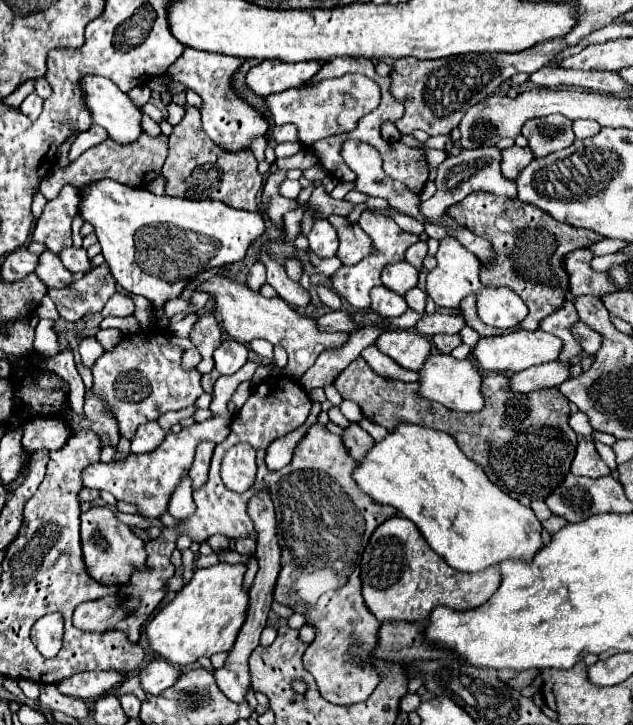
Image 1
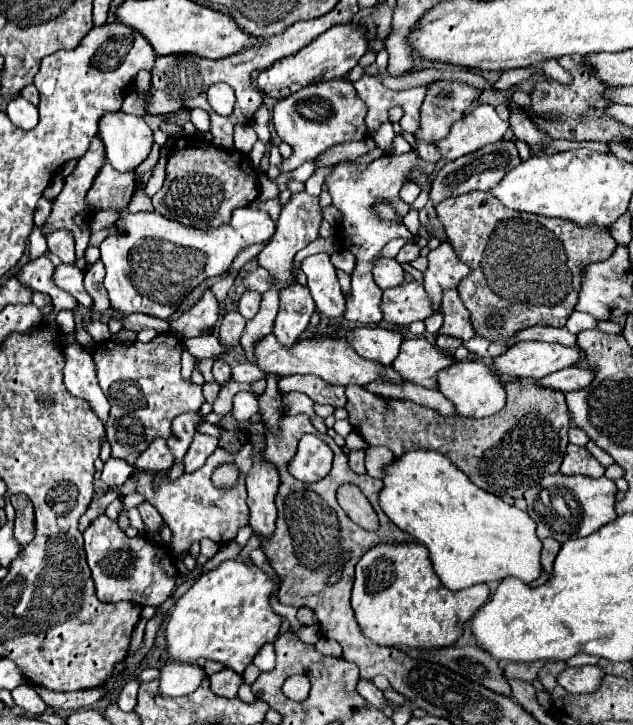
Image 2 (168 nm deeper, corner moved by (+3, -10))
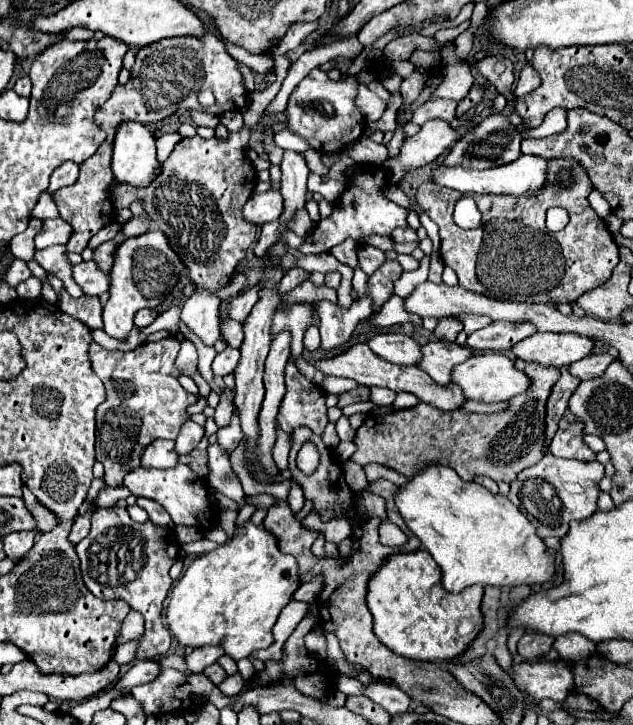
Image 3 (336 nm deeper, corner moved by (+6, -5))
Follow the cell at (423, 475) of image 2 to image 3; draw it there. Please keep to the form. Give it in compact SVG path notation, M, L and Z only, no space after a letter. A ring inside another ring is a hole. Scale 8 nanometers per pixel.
M425 466L419 474L411 478L407 486L397 492L397 508L411 528L411 532L421 540L423 548L433 556L443 574L443 588L447 592L461 592L467 586L521 586L521 584L543 584L555 574L555 562L547 554L545 542L537 536L535 526L513 506L505 496L491 494L487 488L475 482L463 482L455 470L447 466Z

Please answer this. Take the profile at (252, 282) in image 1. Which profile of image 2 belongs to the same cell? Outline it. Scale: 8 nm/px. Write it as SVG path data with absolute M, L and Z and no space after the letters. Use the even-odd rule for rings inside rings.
M244 291L240 301L238 301L238 311L246 319L252 319L258 313L260 307L260 293L258 291Z

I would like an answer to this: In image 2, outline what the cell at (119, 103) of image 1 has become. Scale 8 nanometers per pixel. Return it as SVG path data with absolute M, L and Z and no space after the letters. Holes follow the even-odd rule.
M114 111L102 115L98 137L104 143L106 159L118 171L136 169L152 149L152 129L142 117Z

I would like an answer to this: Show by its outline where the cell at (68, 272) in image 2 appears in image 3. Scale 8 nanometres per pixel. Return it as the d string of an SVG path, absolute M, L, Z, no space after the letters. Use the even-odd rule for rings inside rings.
M93 260L73 266L73 278L75 282L79 282L79 286L83 286L83 292L87 296L99 296L107 292L111 284L109 272L103 272Z

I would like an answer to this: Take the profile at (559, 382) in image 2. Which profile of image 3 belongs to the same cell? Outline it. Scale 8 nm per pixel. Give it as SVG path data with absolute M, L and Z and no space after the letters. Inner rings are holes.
M607 352L589 354L589 356L585 356L583 360L571 364L571 374L575 374L575 376L581 378L581 380L597 378L597 376L601 376L601 374L607 370L607 366L609 366L611 362L615 362L615 358L613 358L611 354L607 354Z

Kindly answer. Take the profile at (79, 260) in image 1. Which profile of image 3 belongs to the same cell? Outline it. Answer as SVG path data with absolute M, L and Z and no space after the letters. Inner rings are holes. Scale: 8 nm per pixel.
M61 218L43 220L43 228L35 236L35 246L37 246L37 250L41 250L45 246L67 244L69 236L71 236L71 226L65 220L61 220Z

